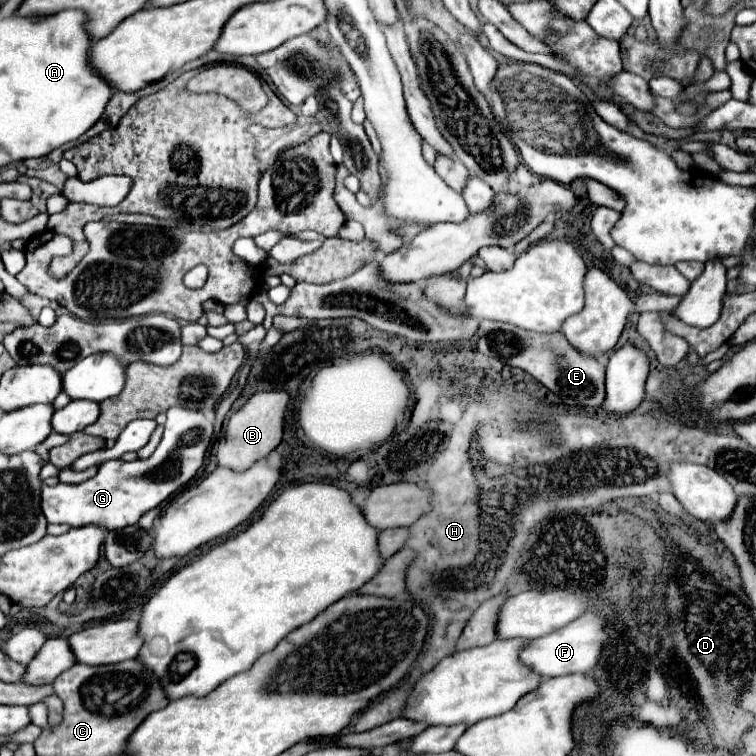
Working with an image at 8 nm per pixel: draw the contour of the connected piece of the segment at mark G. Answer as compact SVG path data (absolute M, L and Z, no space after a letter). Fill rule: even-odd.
M171 407L167 411L163 439L149 459L113 459L101 463L97 475L83 483L59 483L55 487L43 485L41 505L47 521L65 523L69 527L99 525L107 531L135 525L145 511L157 507L171 493L187 485L199 471L213 435L213 419L215 415L211 409Z

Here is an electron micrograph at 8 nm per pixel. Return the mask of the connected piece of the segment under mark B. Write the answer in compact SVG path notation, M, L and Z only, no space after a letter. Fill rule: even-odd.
M261 391L255 393L237 413L233 413L229 417L223 437L217 441L217 467L245 471L253 463L265 459L281 443L287 399L289 395L285 391Z

